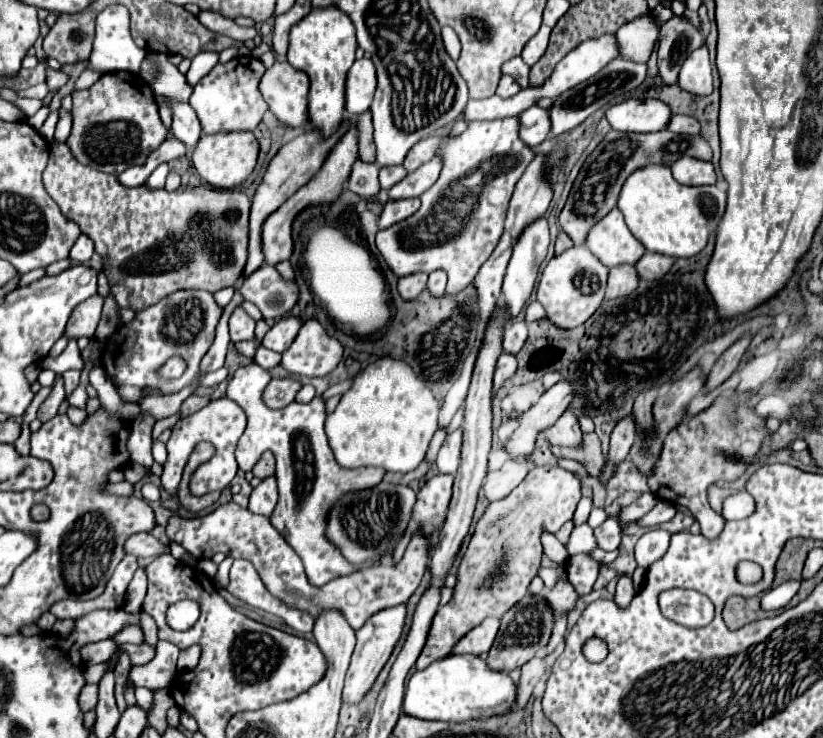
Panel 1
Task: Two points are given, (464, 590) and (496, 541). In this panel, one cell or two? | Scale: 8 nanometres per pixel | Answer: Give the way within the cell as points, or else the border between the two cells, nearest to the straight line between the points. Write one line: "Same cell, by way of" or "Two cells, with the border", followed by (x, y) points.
Same cell, by way of (485, 566)

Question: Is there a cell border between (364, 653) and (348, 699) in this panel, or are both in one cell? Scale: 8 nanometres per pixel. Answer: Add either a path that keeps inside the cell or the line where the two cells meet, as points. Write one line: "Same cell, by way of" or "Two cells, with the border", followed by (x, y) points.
Same cell, by way of (360, 676)

